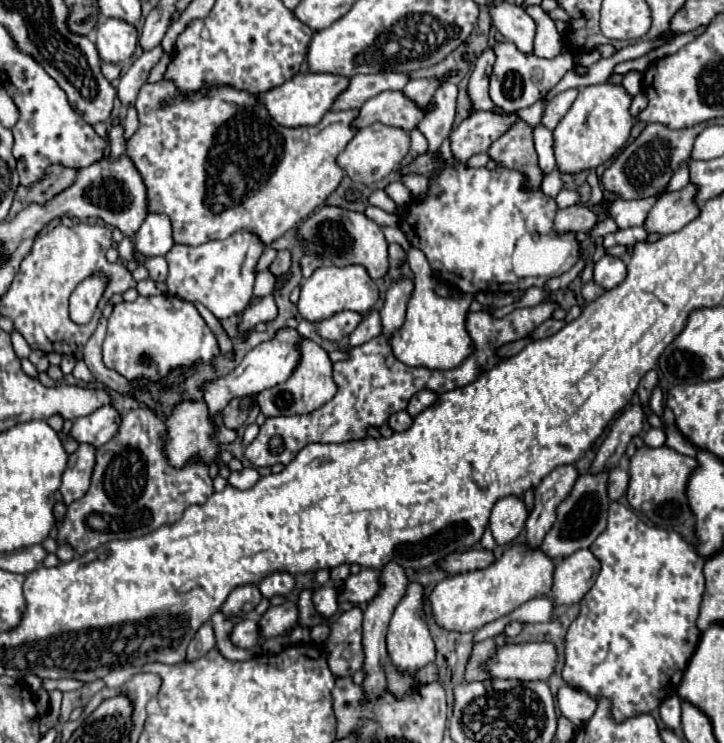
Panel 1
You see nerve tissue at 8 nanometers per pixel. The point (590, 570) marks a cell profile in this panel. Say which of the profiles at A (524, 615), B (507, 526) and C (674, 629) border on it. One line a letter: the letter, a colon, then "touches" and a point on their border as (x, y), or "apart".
A: touches (551, 600)
B: apart
C: touches (596, 574)

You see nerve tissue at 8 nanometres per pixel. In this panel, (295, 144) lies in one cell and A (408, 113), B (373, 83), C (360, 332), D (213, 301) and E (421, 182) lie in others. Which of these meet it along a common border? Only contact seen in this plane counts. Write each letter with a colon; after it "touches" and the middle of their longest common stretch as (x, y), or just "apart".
A: touches (352, 121)
B: touches (345, 109)
C: apart
D: touches (224, 238)
E: apart

